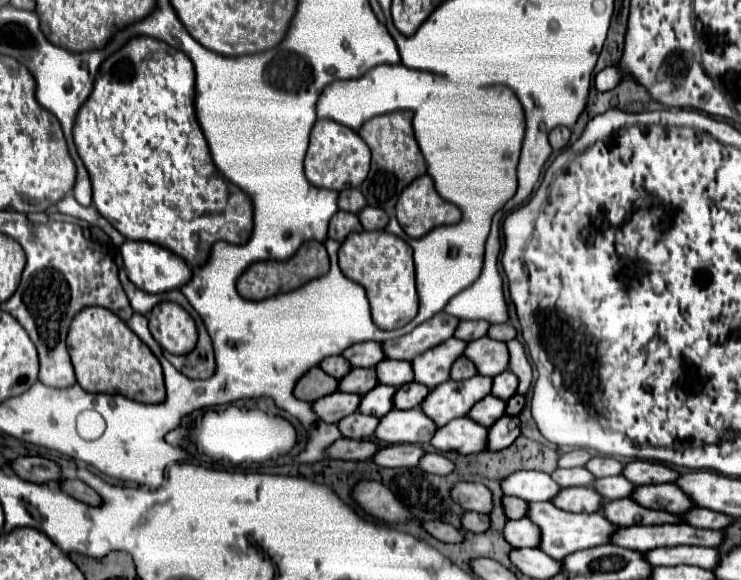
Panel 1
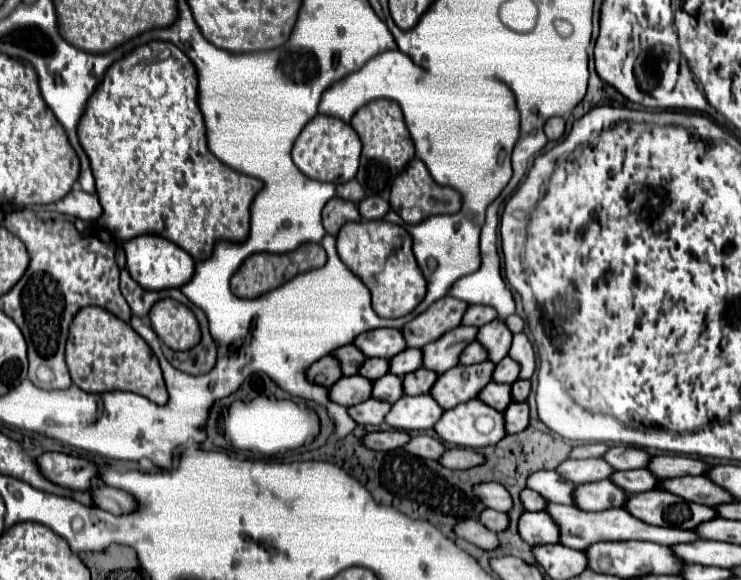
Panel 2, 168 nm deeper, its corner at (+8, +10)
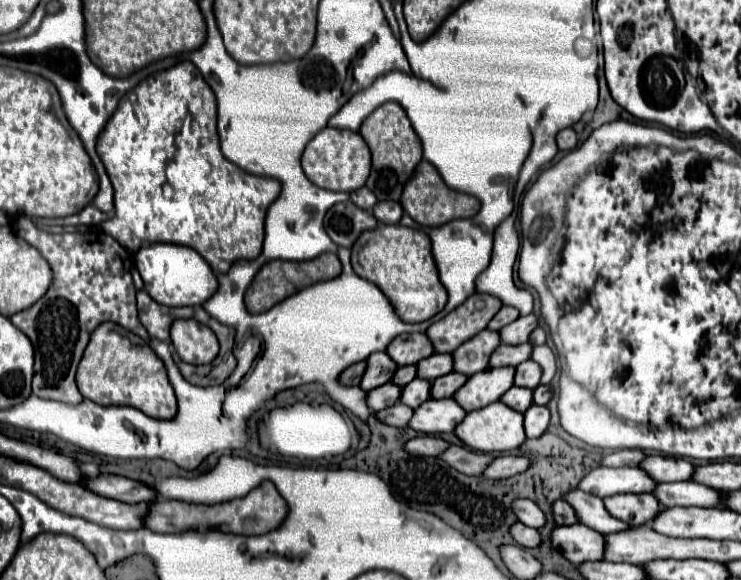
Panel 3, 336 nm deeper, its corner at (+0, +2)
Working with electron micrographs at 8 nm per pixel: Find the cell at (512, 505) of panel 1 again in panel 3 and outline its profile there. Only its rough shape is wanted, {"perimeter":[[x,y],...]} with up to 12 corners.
{"perimeter":[[557,499],[551,513],[557,525],[577,523],[569,503]]}

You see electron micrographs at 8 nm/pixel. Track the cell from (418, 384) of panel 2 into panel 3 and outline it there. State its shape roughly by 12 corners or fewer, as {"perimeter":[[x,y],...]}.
{"perimeter":[[447,373],[431,383],[431,397],[443,399],[467,381],[461,373]]}

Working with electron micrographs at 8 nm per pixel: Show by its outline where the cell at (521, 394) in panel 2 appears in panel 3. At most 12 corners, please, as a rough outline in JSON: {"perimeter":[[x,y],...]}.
{"perimeter":[[539,385],[533,389],[533,403],[547,405],[551,399],[549,385]]}

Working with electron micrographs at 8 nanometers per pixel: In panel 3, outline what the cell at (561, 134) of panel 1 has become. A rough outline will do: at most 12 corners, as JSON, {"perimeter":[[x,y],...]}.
{"perimeter":[[571,127],[557,133],[561,151],[571,151],[577,145],[577,135]]}

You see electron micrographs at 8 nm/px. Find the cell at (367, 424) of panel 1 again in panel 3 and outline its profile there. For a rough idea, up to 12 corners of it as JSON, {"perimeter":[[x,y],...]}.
{"perimeter":[[403,403],[377,411],[385,425],[405,427],[413,415]]}

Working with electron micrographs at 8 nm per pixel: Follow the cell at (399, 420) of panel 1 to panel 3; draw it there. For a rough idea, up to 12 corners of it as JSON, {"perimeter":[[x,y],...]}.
{"perimeter":[[429,399],[409,427],[427,435],[451,433],[467,413],[455,399]]}

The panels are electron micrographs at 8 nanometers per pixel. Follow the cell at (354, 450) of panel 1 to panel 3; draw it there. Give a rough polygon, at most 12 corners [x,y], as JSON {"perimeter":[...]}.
{"perimeter":[[415,437],[405,443],[413,455],[437,457],[447,443],[437,437]]}

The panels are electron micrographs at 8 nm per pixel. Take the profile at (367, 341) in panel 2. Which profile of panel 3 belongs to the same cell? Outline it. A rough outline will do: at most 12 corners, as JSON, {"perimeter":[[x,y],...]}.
{"perimeter":[[425,333],[395,337],[385,349],[397,365],[415,365],[433,353]]}

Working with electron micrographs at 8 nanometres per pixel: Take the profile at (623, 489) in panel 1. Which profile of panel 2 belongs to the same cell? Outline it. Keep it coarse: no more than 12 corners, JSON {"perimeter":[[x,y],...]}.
{"perimeter":[[649,469],[617,471],[611,479],[629,495],[661,485]]}

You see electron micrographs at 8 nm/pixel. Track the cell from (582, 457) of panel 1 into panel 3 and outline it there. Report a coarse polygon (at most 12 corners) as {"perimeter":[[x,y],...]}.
{"perimeter":[[623,449],[601,459],[603,467],[635,467],[643,451]]}

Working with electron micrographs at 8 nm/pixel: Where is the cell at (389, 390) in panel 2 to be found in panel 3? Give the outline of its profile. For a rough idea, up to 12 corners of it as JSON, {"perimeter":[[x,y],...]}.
{"perimeter":[[413,379],[401,391],[401,403],[415,409],[429,399],[429,381]]}

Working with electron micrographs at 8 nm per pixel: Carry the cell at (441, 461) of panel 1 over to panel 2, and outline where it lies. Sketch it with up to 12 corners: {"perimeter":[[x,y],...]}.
{"perimeter":[[453,447],[439,463],[447,469],[483,465],[485,455]]}

